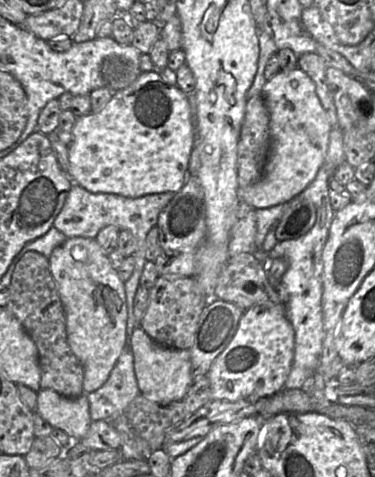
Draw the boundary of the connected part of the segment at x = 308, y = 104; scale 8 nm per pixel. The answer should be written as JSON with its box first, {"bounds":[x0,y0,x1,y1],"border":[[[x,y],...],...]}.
{"bounds":[239,67,331,209],"border":[[[299,67],[280,71],[263,86],[263,96],[269,113],[271,145],[268,160],[259,180],[247,187],[239,187],[239,198],[254,209],[269,208],[291,201],[315,179],[324,165],[328,151],[331,125],[316,94],[312,79]]]}

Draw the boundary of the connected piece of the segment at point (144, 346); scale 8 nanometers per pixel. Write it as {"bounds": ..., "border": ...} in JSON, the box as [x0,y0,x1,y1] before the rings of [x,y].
{"bounds":[129,326,194,405],"border":[[[138,326],[133,331],[129,348],[134,356],[134,371],[141,394],[162,405],[183,400],[194,381],[189,349],[176,349],[161,345]]]}

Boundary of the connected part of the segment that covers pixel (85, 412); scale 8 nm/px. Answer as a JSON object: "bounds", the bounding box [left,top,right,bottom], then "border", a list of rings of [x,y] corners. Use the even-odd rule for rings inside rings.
{"bounds":[35,389,92,442],"border":[[[51,389],[37,392],[35,411],[53,428],[63,430],[73,442],[80,442],[92,422],[86,394],[67,398]]]}

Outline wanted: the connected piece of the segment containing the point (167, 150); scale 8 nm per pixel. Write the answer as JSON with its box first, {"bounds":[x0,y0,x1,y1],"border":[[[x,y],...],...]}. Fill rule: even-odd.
{"bounds":[68,72,194,198],"border":[[[142,72],[140,76],[125,89],[115,92],[104,108],[97,112],[77,118],[73,128],[73,139],[68,146],[69,177],[91,193],[120,195],[126,198],[138,198],[148,194],[163,192],[177,193],[188,177],[188,166],[192,148],[194,147],[193,127],[191,123],[190,106],[186,94],[177,86],[171,85],[158,72]]]}

